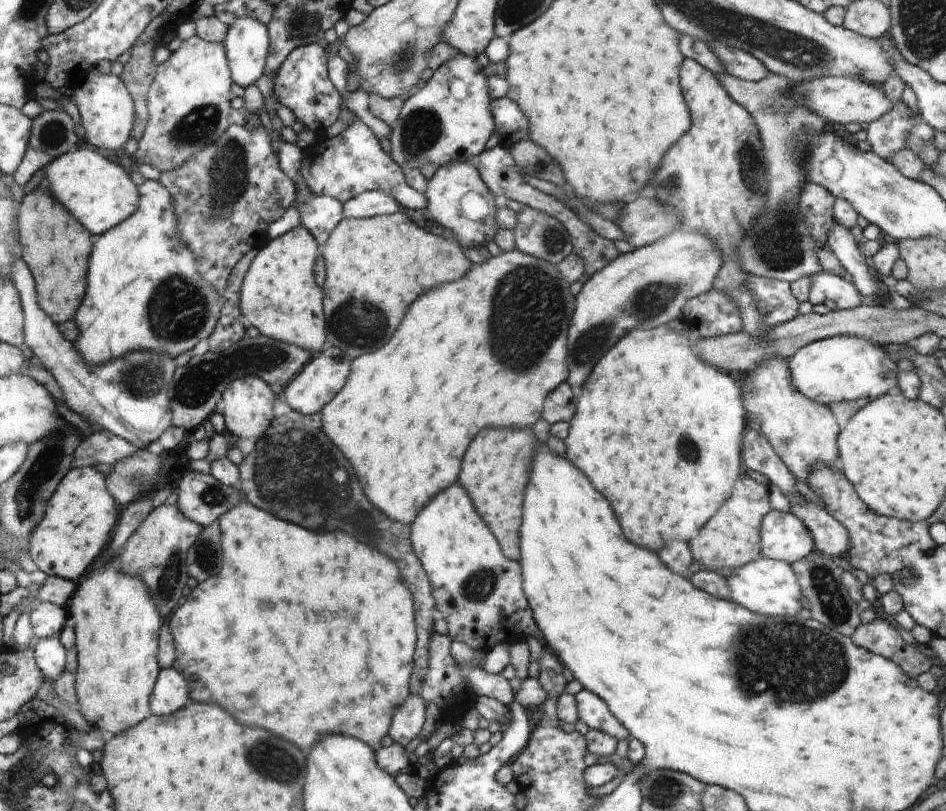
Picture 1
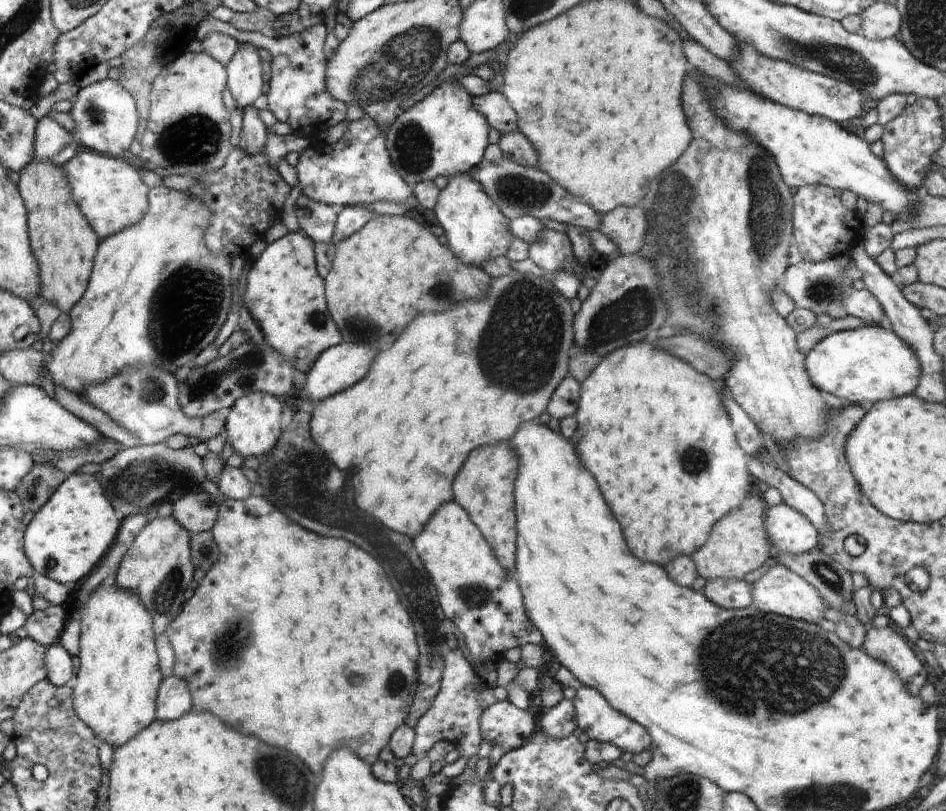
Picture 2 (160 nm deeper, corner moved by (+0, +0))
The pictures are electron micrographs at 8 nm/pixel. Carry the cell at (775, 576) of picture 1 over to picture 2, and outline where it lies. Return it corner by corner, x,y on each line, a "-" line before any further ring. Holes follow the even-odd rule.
775,559
768,563
768,567
765,574
750,586
751,606
764,613
781,615
813,624
818,624
820,620
824,619
824,612
828,609
828,604
822,600
822,596
816,592
816,588
810,586
798,574
791,572

